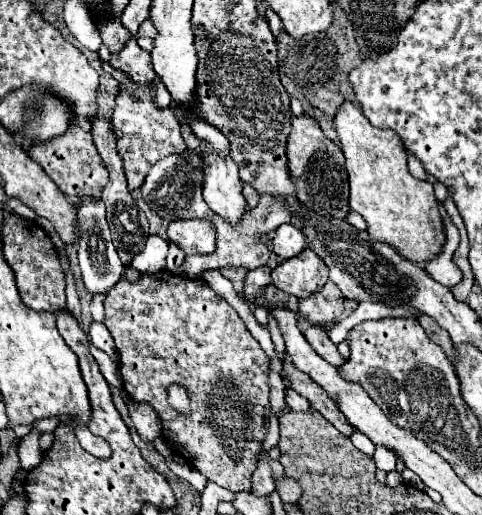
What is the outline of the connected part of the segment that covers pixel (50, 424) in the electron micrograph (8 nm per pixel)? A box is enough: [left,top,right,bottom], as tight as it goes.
[32,417,61,433]

